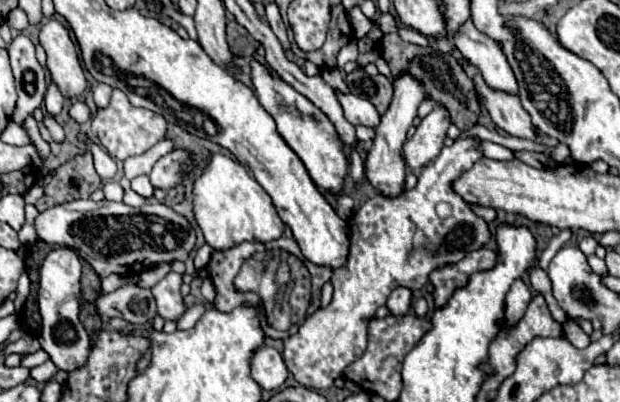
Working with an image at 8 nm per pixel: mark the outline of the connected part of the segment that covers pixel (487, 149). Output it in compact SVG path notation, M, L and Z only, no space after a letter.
M477 137L477 143L479 143L483 155L489 157L489 159L499 159L499 161L509 161L509 159L513 159L511 149L507 149L507 147L495 145L495 143L491 143L491 141L481 141L479 137Z

